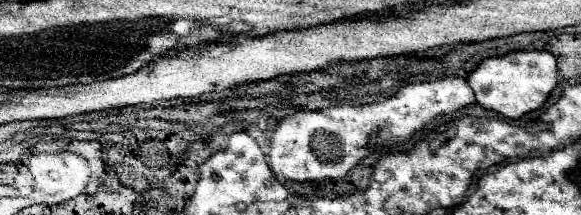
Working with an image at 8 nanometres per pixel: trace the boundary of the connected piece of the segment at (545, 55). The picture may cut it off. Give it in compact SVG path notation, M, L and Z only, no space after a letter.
M510 52L500 58L486 58L468 78L470 88L476 94L476 102L502 114L506 118L518 120L520 116L544 106L548 96L558 84L556 58L550 52Z

